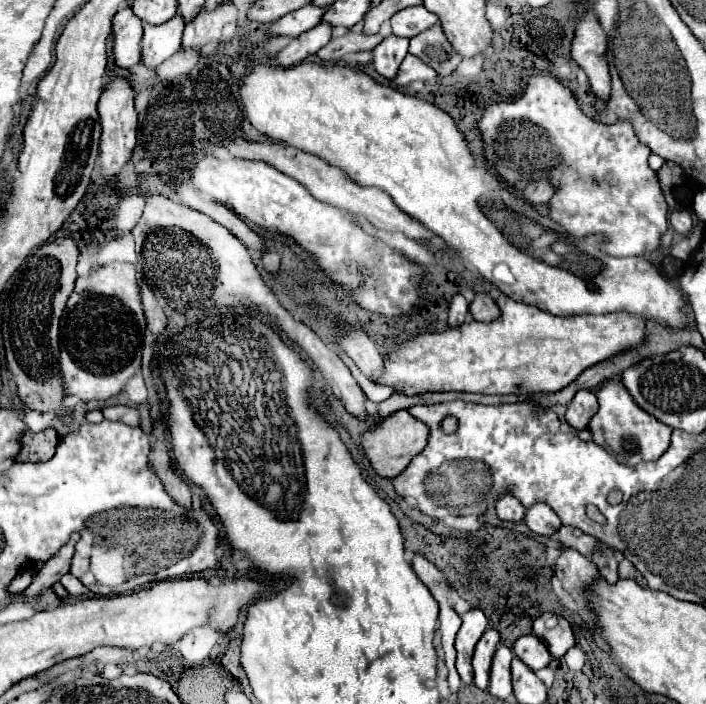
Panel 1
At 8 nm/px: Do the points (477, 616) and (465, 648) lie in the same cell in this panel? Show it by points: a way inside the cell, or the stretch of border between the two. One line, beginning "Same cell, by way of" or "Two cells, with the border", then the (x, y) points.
Same cell, by way of (463, 632)

